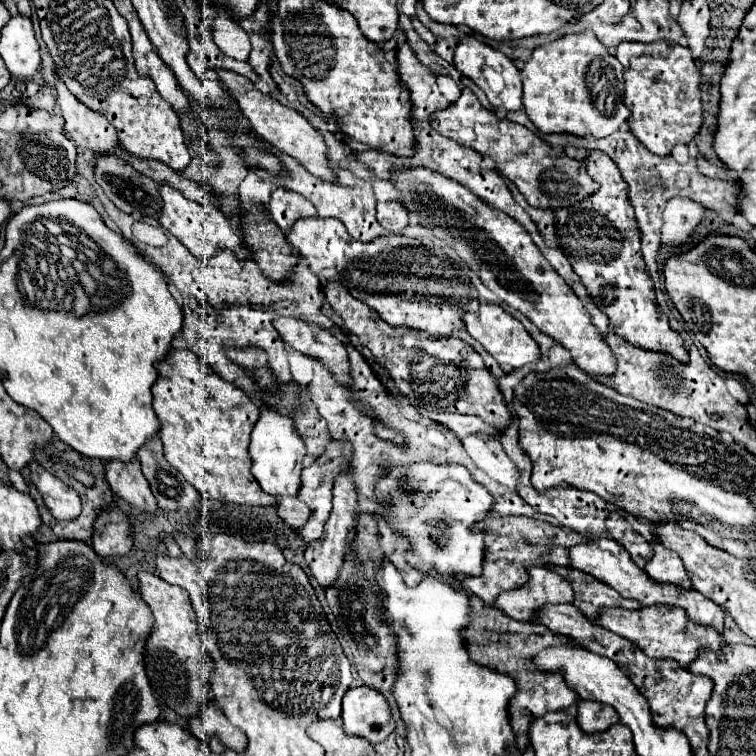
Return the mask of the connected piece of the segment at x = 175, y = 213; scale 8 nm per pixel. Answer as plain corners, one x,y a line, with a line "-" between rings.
161,185
161,197
163,197
163,211
159,215
159,223
177,237
197,259
211,259
219,249
233,251
239,259
245,259
245,247
241,247
241,237
235,231
231,219
227,219
217,207
201,205
197,201
185,199
179,191
175,191
169,185

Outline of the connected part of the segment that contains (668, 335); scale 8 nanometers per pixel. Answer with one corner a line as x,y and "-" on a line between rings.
599,151
589,153
585,167
589,177
601,187
579,205
555,211
561,251
587,287
589,297
609,317
611,329
619,337
625,337
625,341
639,349
667,353
681,363
689,363
683,339
669,327
667,315
657,307
653,281
645,275
645,261
639,251
641,235
633,205
627,197
627,183
623,181
619,167
609,159
609,155

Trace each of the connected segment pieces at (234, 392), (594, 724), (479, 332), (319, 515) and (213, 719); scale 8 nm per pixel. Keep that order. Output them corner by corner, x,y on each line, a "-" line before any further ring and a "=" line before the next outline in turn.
171,349
163,361
155,363
157,381
151,387
153,411
161,423
159,437
165,447
165,459
197,489
202,497
213,497
237,505
269,507
275,505
273,495
261,491
257,479
251,475
249,441
251,429
259,419
259,407
249,399
249,395
235,387
233,383
221,379
213,369
205,367
197,355
187,349
=
579,701
577,723
585,733
599,733
609,729
619,721
617,711
613,707
599,701
=
483,301
479,305
477,313
465,313
463,315
465,329
467,333
485,347
485,351
499,363
507,363
511,367
523,367
529,363
539,361
539,345
533,341
533,337
525,331
525,327
507,311
503,311
497,303
487,303
=
333,439
333,441
327,443
325,451
315,459
315,463
313,463
311,467
303,469
303,475
301,475
303,485
301,485
299,495
301,495
301,501
305,501
305,503
311,507
311,517
309,517
309,521
305,523
305,527
301,527
301,531
299,531
299,537
301,537
305,543
311,543
311,541
315,541
315,539
319,539
319,537
323,535
323,525
327,523
329,513
331,513
331,497
333,497
333,495
331,495
331,489
333,489
335,477
337,477
339,473
343,473
343,471
349,469
349,465
351,465
351,455
353,455
353,449
351,449
351,445
349,445
347,441
335,441
335,439
=
213,701
207,703
201,717
191,719
191,729
203,741
207,741
209,737
217,737
225,747
233,749
235,753
243,753
247,747
247,735
233,727

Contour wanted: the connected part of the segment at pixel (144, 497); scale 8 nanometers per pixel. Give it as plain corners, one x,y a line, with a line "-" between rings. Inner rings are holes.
133,457
129,463
109,461
105,465
105,471
107,471
107,481
117,497
149,513
157,509
157,501
149,489
147,479
141,473
141,463
137,457

